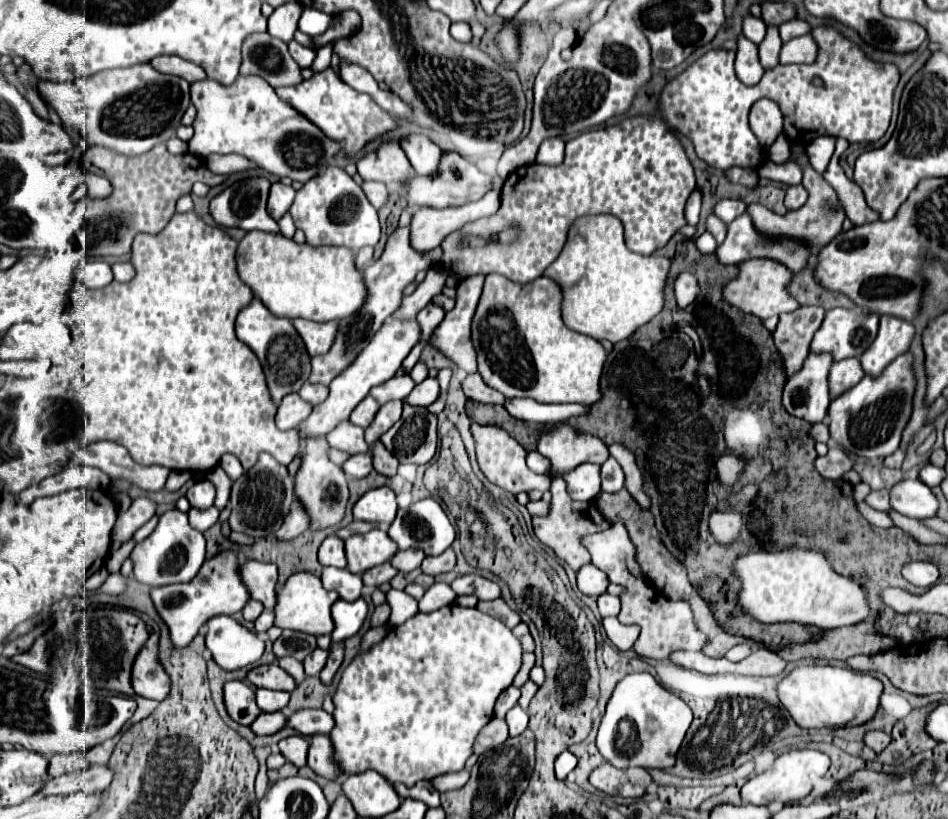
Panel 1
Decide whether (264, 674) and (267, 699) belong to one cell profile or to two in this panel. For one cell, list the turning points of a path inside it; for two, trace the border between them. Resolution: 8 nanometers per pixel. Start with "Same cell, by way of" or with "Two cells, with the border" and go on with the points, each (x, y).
Two cells, with the border (256, 688), (290, 692)

